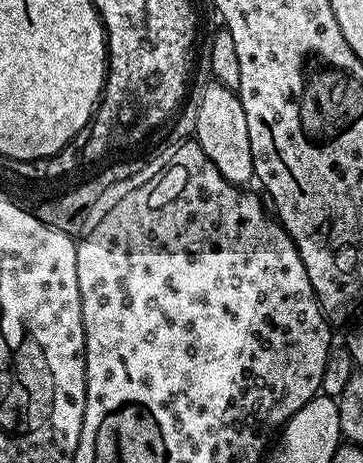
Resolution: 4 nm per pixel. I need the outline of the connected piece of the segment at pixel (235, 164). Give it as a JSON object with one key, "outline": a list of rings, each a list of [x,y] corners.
{"outline":[[[217,80],[209,81],[206,92],[202,92],[202,105],[198,108],[194,140],[210,156],[214,168],[222,172],[227,182],[243,187],[244,182],[252,182],[252,153],[250,152],[250,132],[246,128],[246,112],[242,112],[242,100],[235,89],[223,86]]]}

